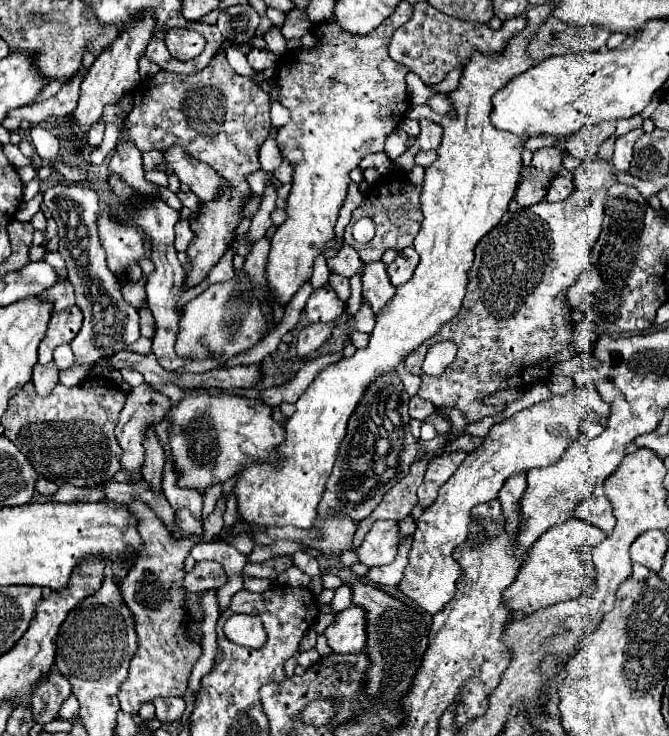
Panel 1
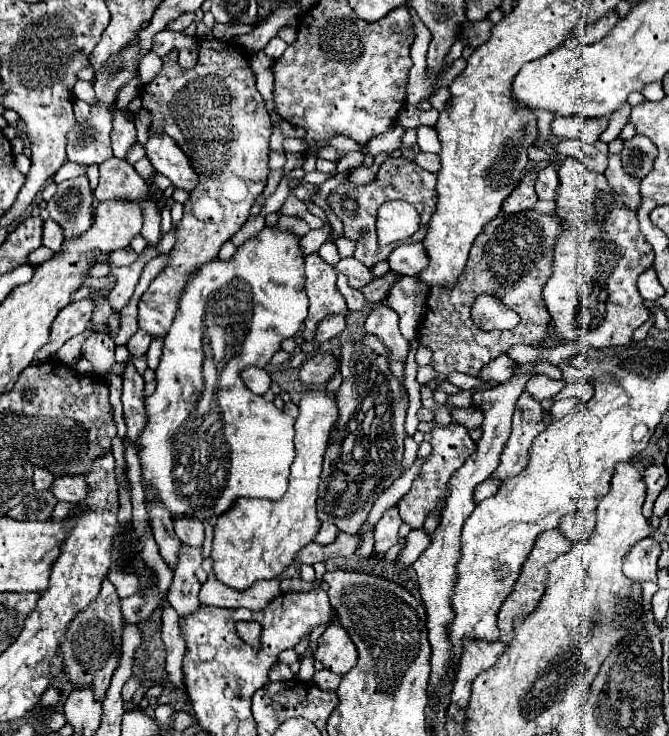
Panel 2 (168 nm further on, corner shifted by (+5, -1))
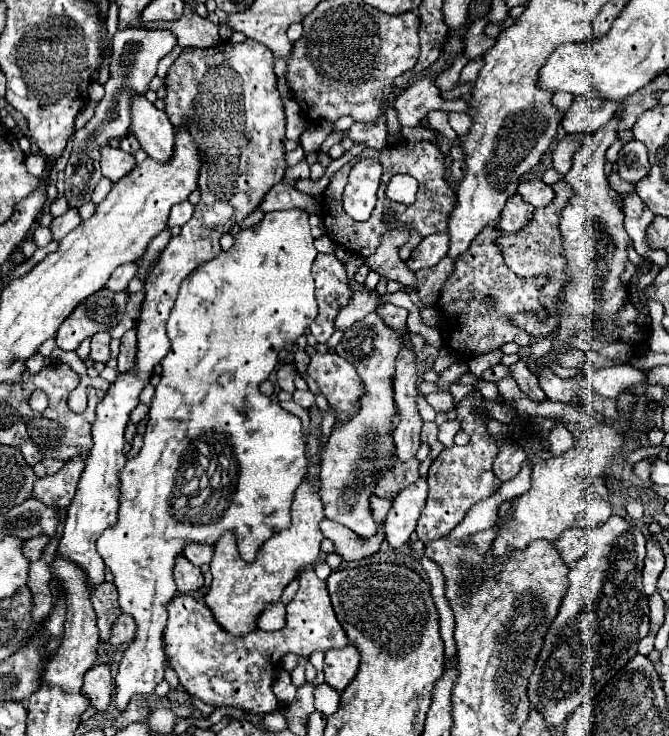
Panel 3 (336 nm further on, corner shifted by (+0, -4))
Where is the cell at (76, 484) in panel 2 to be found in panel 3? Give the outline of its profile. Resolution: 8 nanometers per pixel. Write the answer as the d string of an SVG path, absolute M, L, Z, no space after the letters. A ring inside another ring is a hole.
M73 458L65 462L65 466L53 474L39 478L33 488L33 496L47 506L57 506L57 508L67 508L75 496L77 488L77 468L83 468L81 458Z

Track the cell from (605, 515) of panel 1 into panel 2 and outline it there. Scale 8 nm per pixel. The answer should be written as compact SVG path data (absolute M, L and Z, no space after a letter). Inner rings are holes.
M586 511L564 515L560 519L560 525L558 525L562 535L568 541L574 541L574 543L582 541L582 539L588 539L592 527L594 527L594 513L586 513Z

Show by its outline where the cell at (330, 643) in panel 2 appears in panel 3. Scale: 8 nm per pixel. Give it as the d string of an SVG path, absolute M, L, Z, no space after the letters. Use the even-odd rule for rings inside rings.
M353 644L329 650L325 654L325 668L323 668L325 682L331 684L337 692L343 692L343 688L355 678L359 660L361 660L359 650Z

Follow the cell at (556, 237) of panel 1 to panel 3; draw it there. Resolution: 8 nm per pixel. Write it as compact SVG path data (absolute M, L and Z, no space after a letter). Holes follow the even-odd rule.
M485 226L481 234L471 242L471 248L455 262L455 270L443 284L439 292L439 332L443 344L453 350L459 358L475 358L487 354L491 350L501 348L507 342L515 342L517 346L529 346L531 336L515 326L509 326L505 318L515 312L533 312L539 320L547 318L545 306L539 302L539 290L547 284L547 278L519 278L513 274L503 262L503 254L499 254L499 246L495 246L497 238L501 238L497 226ZM483 296L495 296L497 304L493 308L483 306Z

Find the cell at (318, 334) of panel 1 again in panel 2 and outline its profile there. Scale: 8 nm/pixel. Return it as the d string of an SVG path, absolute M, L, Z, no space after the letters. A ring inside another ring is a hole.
M340 313L340 315L328 315L328 317L320 323L318 335L316 335L314 341L324 343L324 341L340 335L340 333L344 331L344 327L346 327L346 313L344 313L344 315L342 315L342 313Z

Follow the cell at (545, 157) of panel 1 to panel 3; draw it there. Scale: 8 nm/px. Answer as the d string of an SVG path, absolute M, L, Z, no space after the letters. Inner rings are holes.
M519 194L511 196L501 212L501 218L499 218L499 230L503 234L511 234L511 232L519 232L533 216L533 206L527 206L523 202L523 198L519 198Z

